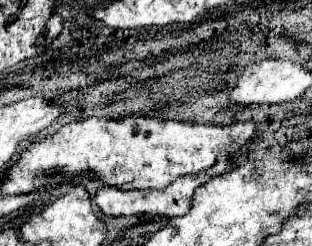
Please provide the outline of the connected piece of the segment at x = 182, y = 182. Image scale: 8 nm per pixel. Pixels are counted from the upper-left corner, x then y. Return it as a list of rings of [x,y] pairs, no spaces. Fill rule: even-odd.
[[[220,158],[210,170],[206,170],[202,174],[190,174],[190,176],[176,178],[172,184],[168,184],[162,190],[118,190],[114,186],[102,186],[96,192],[96,204],[98,204],[100,212],[106,216],[128,216],[128,214],[162,214],[168,218],[182,216],[188,210],[194,190],[198,186],[206,184],[210,178],[226,172],[226,168],[228,168],[228,158]]]

